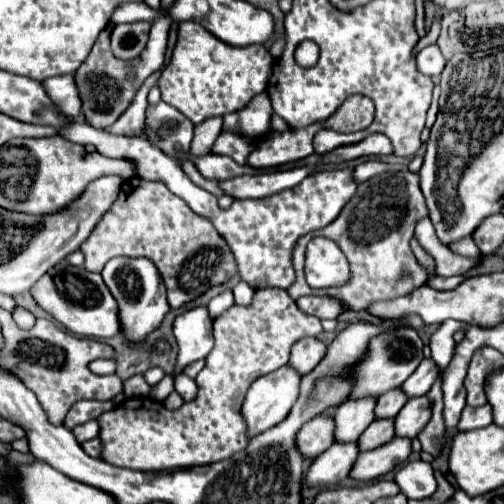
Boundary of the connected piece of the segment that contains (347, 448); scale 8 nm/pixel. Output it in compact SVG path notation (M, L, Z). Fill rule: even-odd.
M335 441L323 455L319 455L311 469L305 475L305 481L311 487L333 487L339 485L355 465L355 459L359 455L357 443L339 443Z

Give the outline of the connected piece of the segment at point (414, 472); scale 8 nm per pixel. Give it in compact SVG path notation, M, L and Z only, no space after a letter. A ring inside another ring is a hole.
M411 461L403 465L395 475L395 483L407 499L427 499L437 489L433 467L425 461Z

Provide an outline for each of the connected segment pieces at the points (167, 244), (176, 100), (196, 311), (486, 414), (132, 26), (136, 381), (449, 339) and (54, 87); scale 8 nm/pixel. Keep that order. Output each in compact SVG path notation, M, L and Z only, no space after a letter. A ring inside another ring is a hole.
M131 177L123 183L119 199L101 219L87 243L83 243L81 251L85 255L85 269L91 273L101 273L109 259L121 255L151 259L167 287L171 309L179 309L209 287L237 273L233 253L205 217L193 213L187 203L175 197L163 183L151 183L139 177Z
M185 21L179 25L179 39L171 63L159 79L161 99L199 125L207 117L227 115L245 107L259 91L265 91L271 69L273 57L263 45L233 47L205 31L199 23Z
M193 307L175 317L173 335L179 345L177 355L177 373L185 369L185 365L205 359L213 349L213 319L209 317L207 307Z
M483 405L483 407L465 407L461 421L457 425L459 431L471 431L471 429L481 429L493 423L493 415L491 415L491 407Z
M147 21L115 25L115 29L111 33L113 55L119 59L135 59L147 43L149 27L151 27L151 23L147 23Z
M135 375L135 377L131 377L131 379L127 379L125 383L123 383L123 391L125 391L125 395L131 399L131 397L149 397L149 393L151 393L151 385L141 377L141 375Z
M448 319L445 323L439 325L439 329L431 337L431 343L429 343L431 355L433 355L433 361L441 369L445 369L453 357L456 345L453 335L457 329L467 329L467 325L463 325L463 323L453 319Z
M61 75L61 77L51 77L45 83L45 89L49 93L49 97L55 101L55 105L71 117L77 117L81 111L81 99L79 99L79 91L75 87L75 77L71 75Z

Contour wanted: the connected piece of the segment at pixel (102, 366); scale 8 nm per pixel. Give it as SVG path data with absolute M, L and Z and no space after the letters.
M97 359L89 365L89 369L95 375L111 375L111 373L115 373L115 365L117 365L115 359Z

